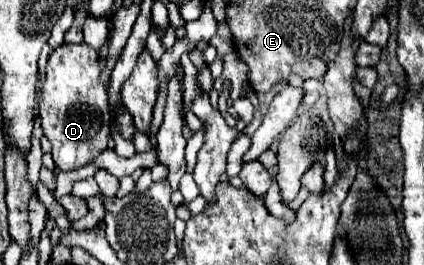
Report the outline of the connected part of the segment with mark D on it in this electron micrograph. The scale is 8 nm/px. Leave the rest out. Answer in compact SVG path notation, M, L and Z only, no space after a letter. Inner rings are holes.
M62 44L48 56L46 82L40 102L40 124L52 144L52 158L58 170L68 172L96 158L110 140L108 92L100 82L100 62L88 44Z

